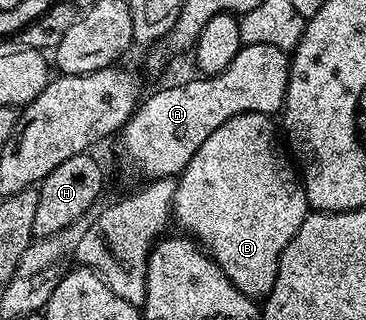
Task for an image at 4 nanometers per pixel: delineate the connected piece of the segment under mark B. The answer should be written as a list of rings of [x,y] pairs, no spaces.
[[[240,113],[231,119],[227,119],[227,123],[223,123],[223,127],[218,127],[203,143],[203,147],[199,147],[199,151],[195,151],[195,155],[191,155],[191,163],[187,163],[187,167],[176,180],[177,186],[175,187],[171,217],[175,223],[177,220],[177,225],[181,228],[178,230],[191,235],[193,240],[213,258],[214,263],[223,271],[223,275],[227,275],[227,279],[231,279],[231,283],[235,283],[235,287],[239,287],[239,291],[243,291],[243,295],[254,299],[268,297],[275,287],[275,279],[279,271],[279,259],[283,255],[287,243],[291,243],[291,239],[295,239],[295,231],[299,231],[299,227],[303,227],[303,219],[309,216],[311,212],[309,201],[305,197],[305,186],[299,180],[298,170],[279,136],[279,129],[274,118],[268,113]]]

